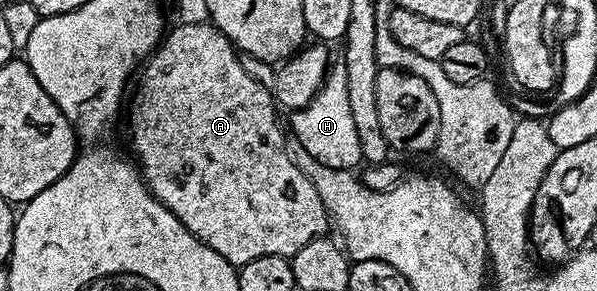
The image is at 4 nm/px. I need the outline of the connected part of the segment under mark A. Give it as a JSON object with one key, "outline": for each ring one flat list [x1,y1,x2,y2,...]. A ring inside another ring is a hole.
{"outline":[[210,21,206,23,180,22,178,26,172,31,170,28,164,34,159,46,147,56,138,72,138,75,140,74,139,84,135,87,135,96,132,99,130,96,129,99,131,112,127,115,127,123,131,126,131,147,135,150,134,158,137,160,143,180,147,182,151,196,157,201,161,201,161,205,165,205,165,209,169,209,173,213,173,217,177,217,177,221,181,221,181,225,185,225,185,229,189,229,189,233,193,233,193,237,197,237,197,241,209,245,209,249,213,249,213,253,221,253,221,257,225,257,225,261,229,261,237,269,257,257,293,256,297,253,297,249,309,245,309,241,324,238,329,231,327,211,323,208,321,197,317,197,317,189,313,189,309,177,305,177,305,173,301,173,301,169,297,169,297,165,291,160,285,143,283,147,285,127,284,124,283,127,279,124,278,113,280,114,280,112,277,110,275,96,271,88,261,85,261,81,253,81,253,77,249,77,249,73,245,73,239,60,240,52,230,39,219,32,214,23]]}

